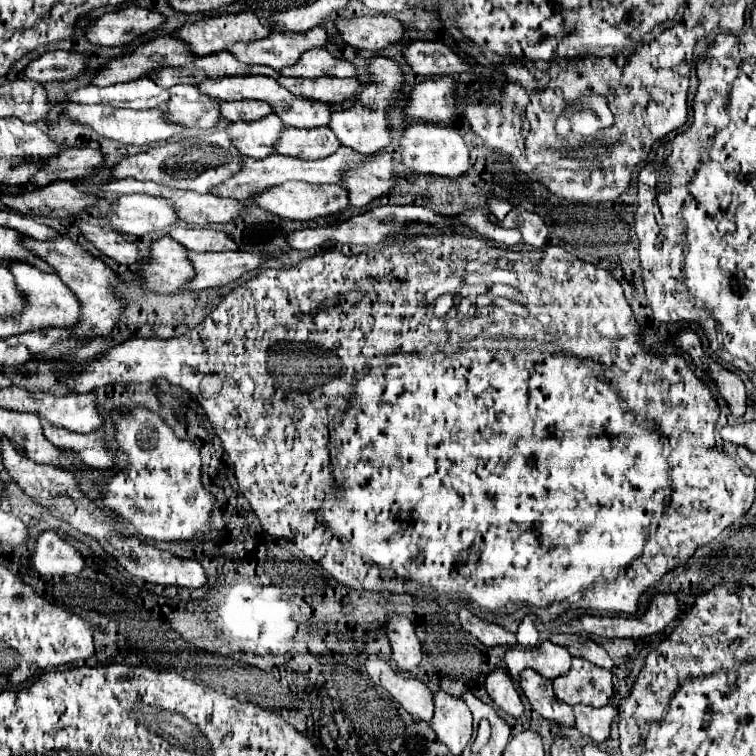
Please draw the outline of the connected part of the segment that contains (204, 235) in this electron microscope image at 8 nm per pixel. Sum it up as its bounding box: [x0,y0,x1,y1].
[169,226,239,252]

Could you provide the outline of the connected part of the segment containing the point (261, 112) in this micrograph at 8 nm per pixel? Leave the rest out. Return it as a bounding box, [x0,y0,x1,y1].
[221,100,273,122]

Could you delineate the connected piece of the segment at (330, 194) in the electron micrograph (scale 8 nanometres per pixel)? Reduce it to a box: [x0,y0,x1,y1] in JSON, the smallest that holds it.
[249,182,351,222]

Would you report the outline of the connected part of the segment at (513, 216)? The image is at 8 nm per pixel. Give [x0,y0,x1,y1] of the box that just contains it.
[489,208,547,248]

